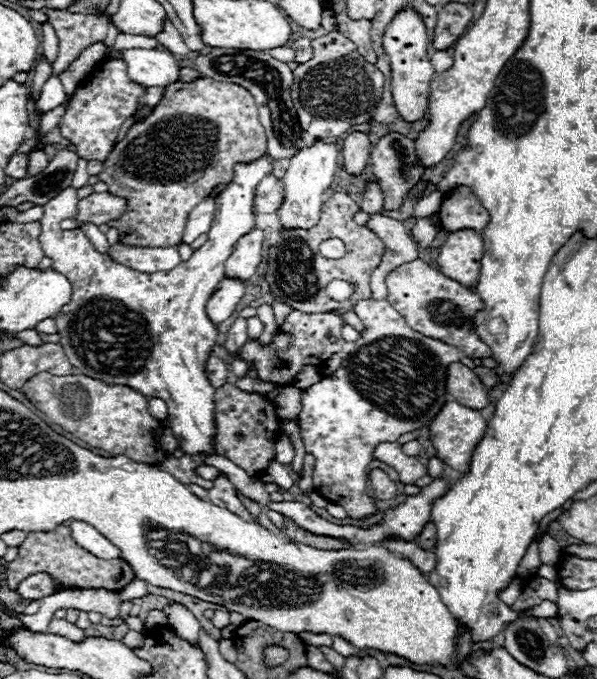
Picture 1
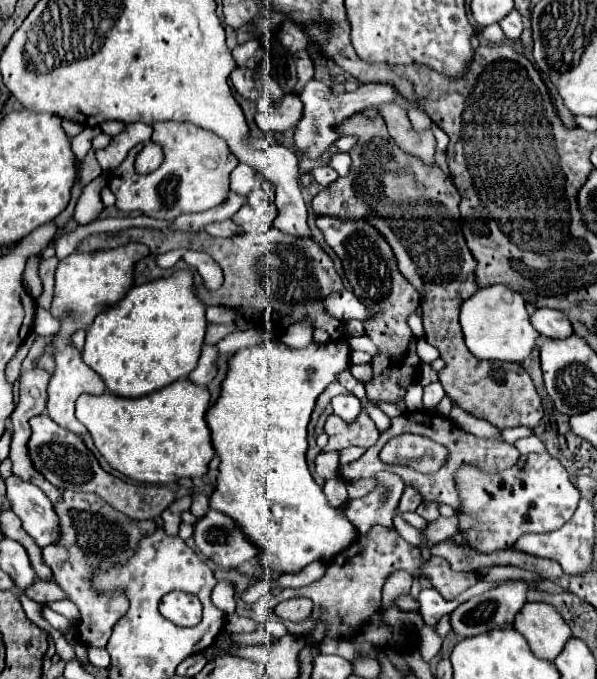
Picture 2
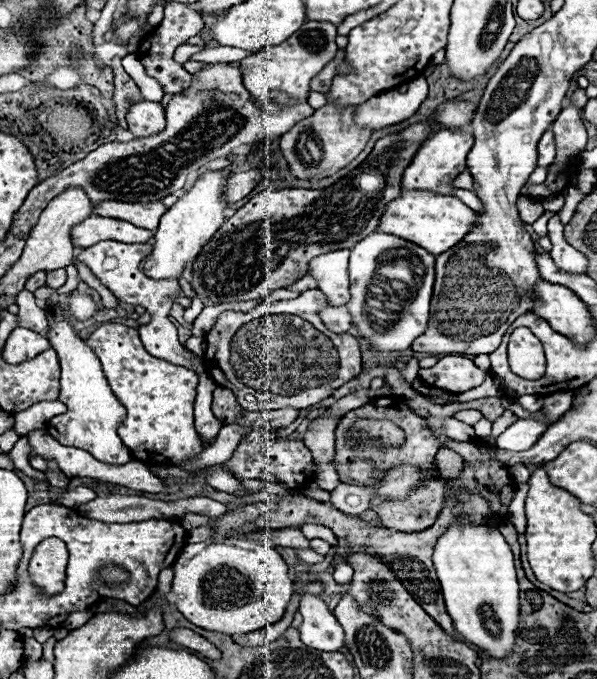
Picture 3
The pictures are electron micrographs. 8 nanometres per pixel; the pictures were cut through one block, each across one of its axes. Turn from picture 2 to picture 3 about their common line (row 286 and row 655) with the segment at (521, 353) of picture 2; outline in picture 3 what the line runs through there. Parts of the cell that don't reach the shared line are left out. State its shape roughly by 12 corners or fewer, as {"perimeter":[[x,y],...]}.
{"perimeter":[[452,524],[434,566],[456,632],[506,658],[522,614],[514,558]]}

